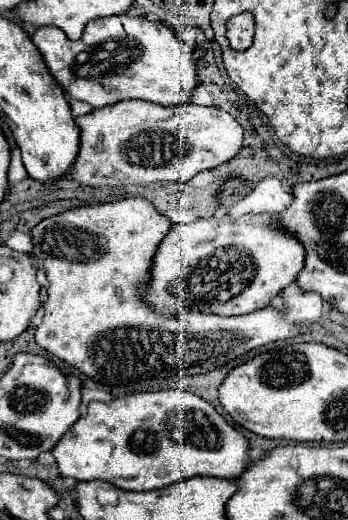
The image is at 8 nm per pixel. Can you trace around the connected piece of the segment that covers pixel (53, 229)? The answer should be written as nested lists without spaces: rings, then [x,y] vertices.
[[[126,198],[110,204],[72,208],[34,226],[34,258],[42,260],[50,282],[48,300],[44,304],[44,320],[36,330],[38,346],[76,366],[100,384],[120,386],[148,378],[204,374],[268,342],[288,340],[308,332],[306,326],[286,320],[284,314],[272,306],[244,316],[216,316],[184,308],[174,318],[160,316],[146,306],[138,294],[150,282],[152,258],[170,228],[172,222],[156,212],[156,208],[144,198]]]

